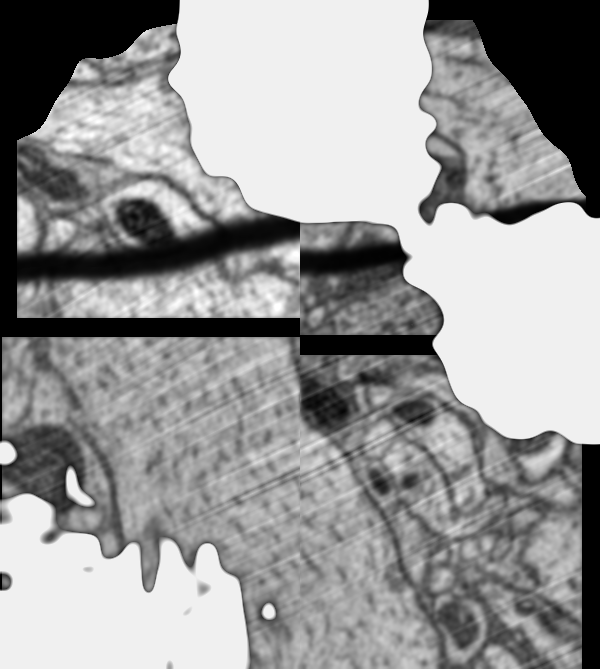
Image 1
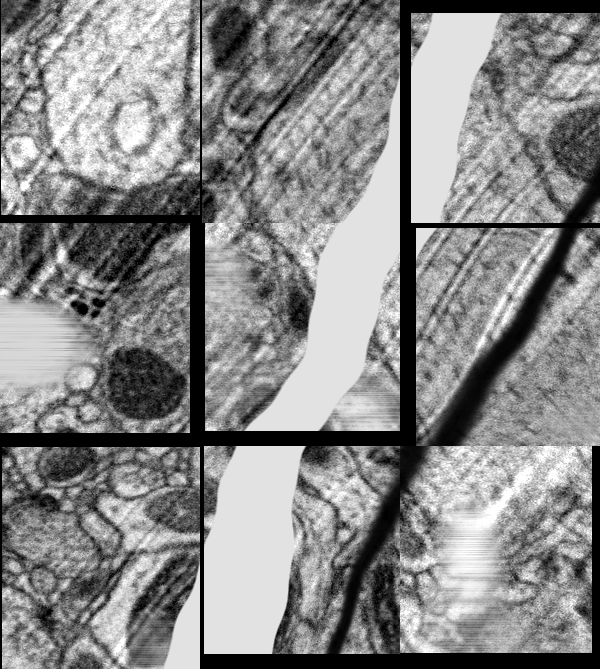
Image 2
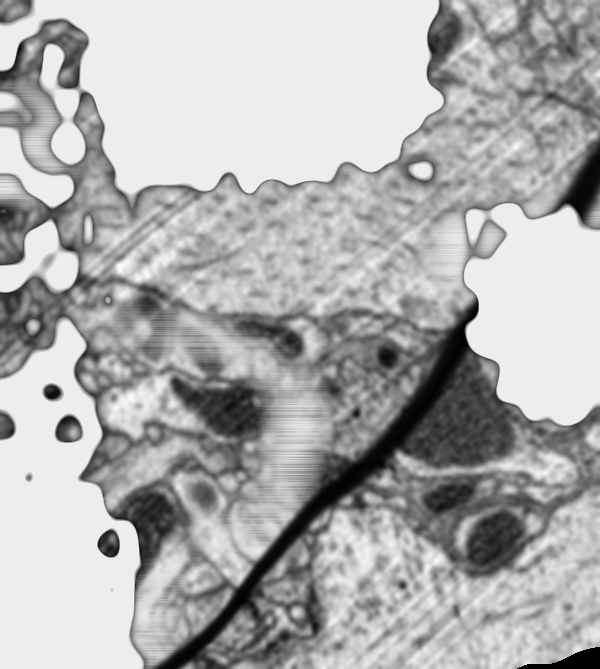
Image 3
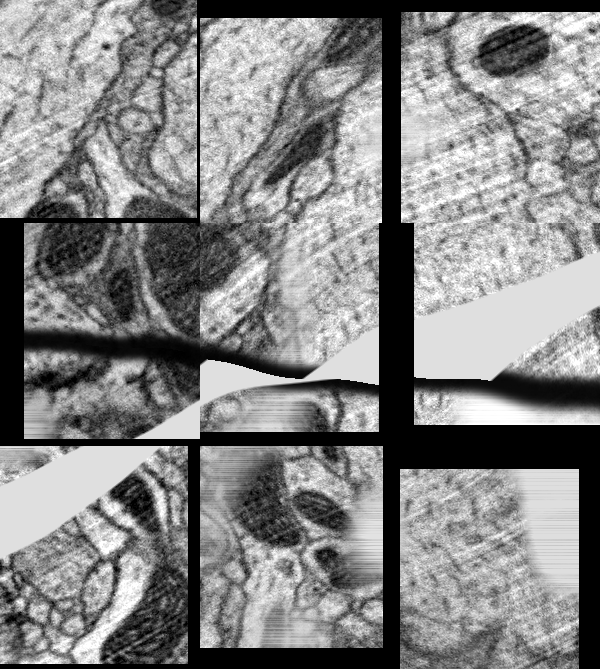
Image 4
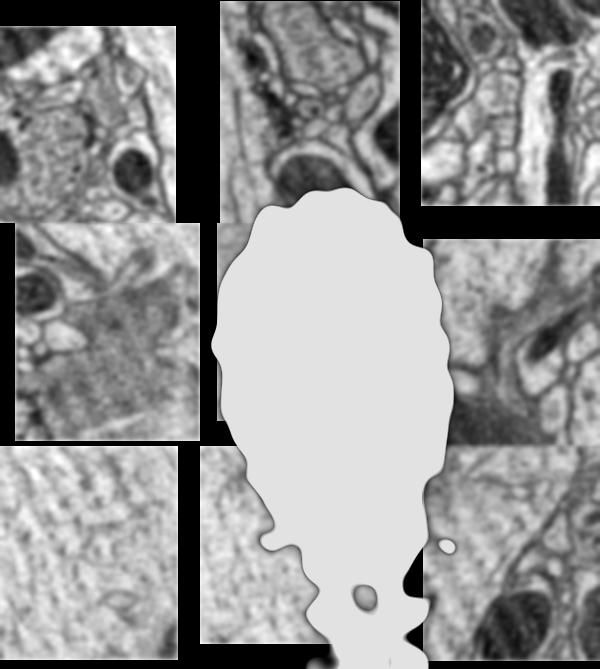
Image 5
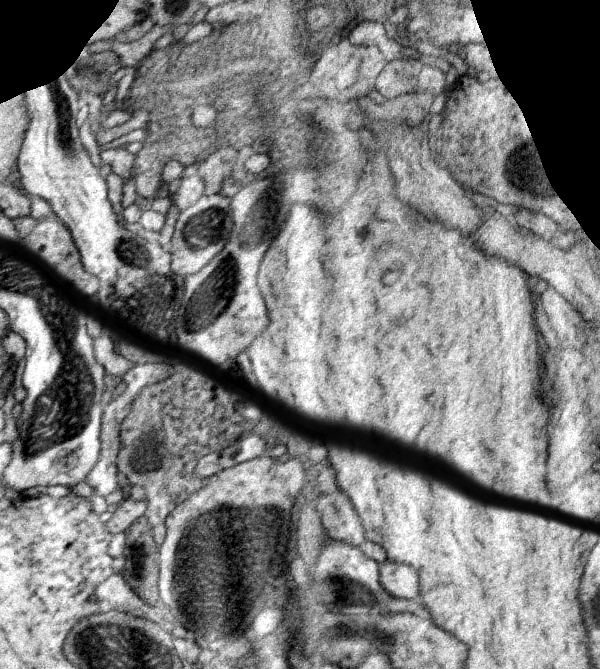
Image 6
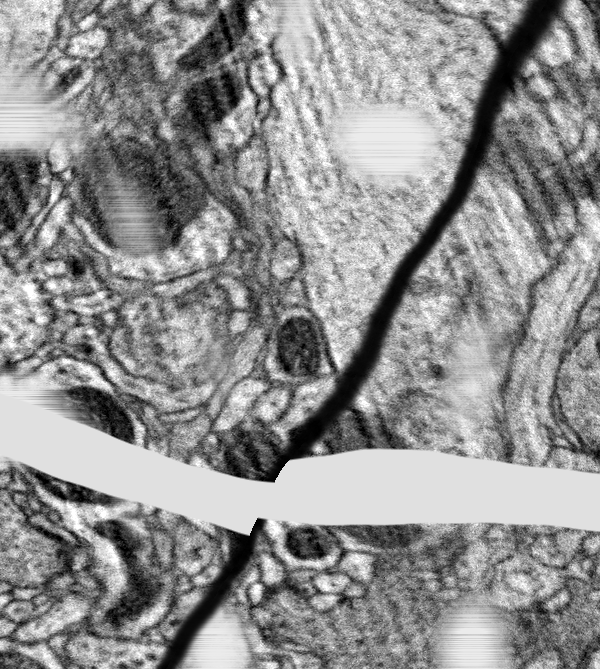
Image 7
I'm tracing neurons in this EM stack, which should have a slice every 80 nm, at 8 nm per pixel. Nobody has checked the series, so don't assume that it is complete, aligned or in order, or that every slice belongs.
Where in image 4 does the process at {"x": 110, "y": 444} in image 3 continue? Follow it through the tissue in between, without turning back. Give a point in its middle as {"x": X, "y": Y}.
{"x": 230, "y": 618}

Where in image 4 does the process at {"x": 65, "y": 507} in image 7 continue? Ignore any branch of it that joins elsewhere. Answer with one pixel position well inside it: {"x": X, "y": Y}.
{"x": 155, "y": 609}

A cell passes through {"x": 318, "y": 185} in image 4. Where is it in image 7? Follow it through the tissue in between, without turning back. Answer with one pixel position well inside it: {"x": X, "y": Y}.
{"x": 262, "y": 72}

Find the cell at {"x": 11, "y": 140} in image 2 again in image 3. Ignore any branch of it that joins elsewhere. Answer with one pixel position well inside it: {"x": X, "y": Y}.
{"x": 437, "y": 418}

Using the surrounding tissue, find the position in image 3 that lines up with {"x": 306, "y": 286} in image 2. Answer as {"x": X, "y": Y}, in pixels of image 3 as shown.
{"x": 350, "y": 308}

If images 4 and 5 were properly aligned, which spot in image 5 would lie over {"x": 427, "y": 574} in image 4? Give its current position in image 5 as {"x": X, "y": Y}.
{"x": 106, "y": 248}

